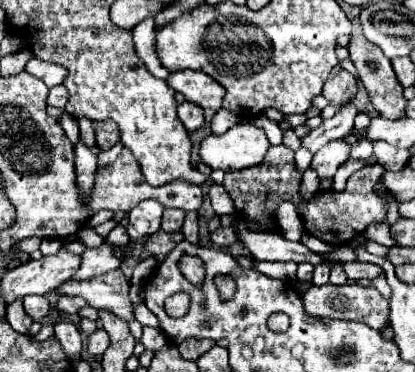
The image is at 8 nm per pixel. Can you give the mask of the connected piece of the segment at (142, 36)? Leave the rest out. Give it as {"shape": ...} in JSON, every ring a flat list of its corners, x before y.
{"shape":[[145,17,141,23,133,27,133,37,135,37,135,47,137,53,145,59,145,65,151,69,151,73,159,79,167,79,169,71,159,63,157,53,155,53,155,35,153,35,153,17]]}

